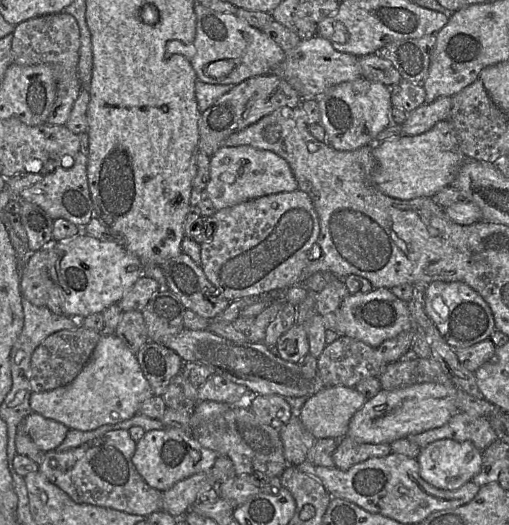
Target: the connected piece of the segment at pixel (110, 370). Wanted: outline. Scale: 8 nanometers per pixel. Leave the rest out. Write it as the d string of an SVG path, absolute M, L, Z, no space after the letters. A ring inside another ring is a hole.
M102 334L78 376L65 386L32 392L30 407L34 413L58 421L68 429L90 431L132 418L141 405L153 396L136 354L115 334Z

